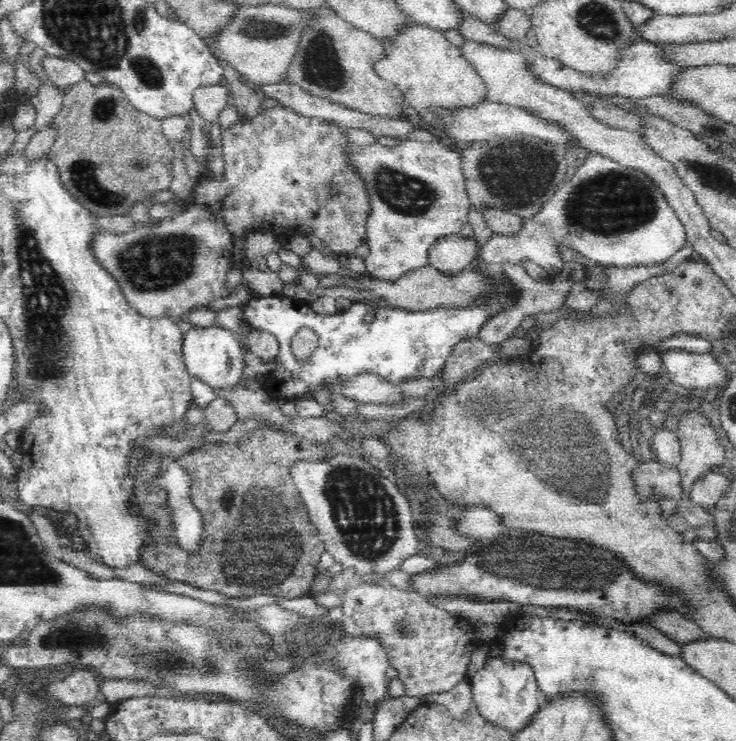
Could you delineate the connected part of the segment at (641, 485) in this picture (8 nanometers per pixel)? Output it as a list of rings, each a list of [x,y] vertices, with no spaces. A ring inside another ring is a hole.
[[[658,461],[640,462],[633,468],[634,492],[640,504],[670,500],[678,507],[685,498],[681,475],[676,468],[665,466]]]

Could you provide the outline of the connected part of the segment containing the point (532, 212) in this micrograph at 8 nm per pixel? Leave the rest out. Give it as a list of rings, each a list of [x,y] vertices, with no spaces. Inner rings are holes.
[[[531,136],[492,138],[459,146],[471,207],[484,218],[486,210],[504,210],[530,220],[539,214],[564,182],[566,149]]]

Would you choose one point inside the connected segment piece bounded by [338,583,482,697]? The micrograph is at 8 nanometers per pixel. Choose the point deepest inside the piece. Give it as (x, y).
(431, 647)

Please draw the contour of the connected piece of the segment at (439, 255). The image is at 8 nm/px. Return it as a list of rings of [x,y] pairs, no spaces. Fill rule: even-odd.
[[[450,235],[430,247],[428,264],[443,273],[459,273],[472,268],[480,251],[480,243],[475,237]]]

